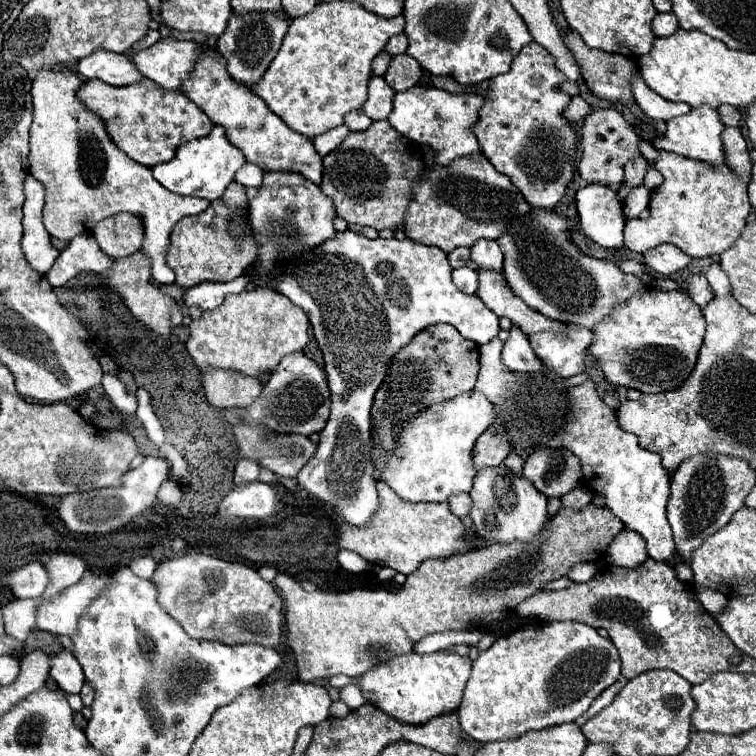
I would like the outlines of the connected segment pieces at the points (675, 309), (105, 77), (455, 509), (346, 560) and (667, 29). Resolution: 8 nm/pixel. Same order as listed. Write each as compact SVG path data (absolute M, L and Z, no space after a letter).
M645 288L641 294L613 308L609 318L593 328L595 340L589 346L591 356L613 386L635 388L643 394L669 392L679 388L695 368L705 334L701 308L685 292L663 292Z
M95 50L91 56L85 56L81 62L77 62L77 72L87 80L97 78L111 86L127 86L145 78L125 54L109 50Z
M461 492L461 494L453 494L453 498L449 498L449 508L451 508L451 512L455 514L455 516L465 516L465 514L469 514L469 510L471 510L471 496L469 494L465 494L465 492Z
M341 550L339 556L337 556L337 560L341 562L341 568L347 570L347 572L351 572L351 574L359 574L359 572L367 570L367 566L369 566L369 562L363 560L359 554L347 552L347 550Z
M669 12L669 14L657 14L653 18L653 34L657 38L661 36L671 36L679 30L679 24L677 24L677 18Z

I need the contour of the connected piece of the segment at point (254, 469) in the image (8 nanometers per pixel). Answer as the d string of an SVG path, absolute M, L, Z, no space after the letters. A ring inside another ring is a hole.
M239 460L237 466L235 466L235 484L247 484L247 482L253 482L257 480L259 476L259 464L253 462L253 460Z

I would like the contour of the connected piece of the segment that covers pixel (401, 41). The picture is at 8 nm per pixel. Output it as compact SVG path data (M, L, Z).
M399 34L399 36L393 36L393 38L387 42L385 52L389 52L391 56L395 56L395 54L405 54L407 46L409 46L409 42L407 42L405 34Z

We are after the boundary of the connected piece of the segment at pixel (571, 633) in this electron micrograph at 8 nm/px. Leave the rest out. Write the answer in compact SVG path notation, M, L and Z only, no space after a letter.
M551 622L521 628L509 636L497 638L497 642L479 654L473 662L471 676L465 686L463 702L457 710L461 730L475 742L493 742L517 738L529 730L543 730L553 724L575 722L589 710L593 700L617 682L621 676L621 658L609 638L603 638L595 628L581 622Z

